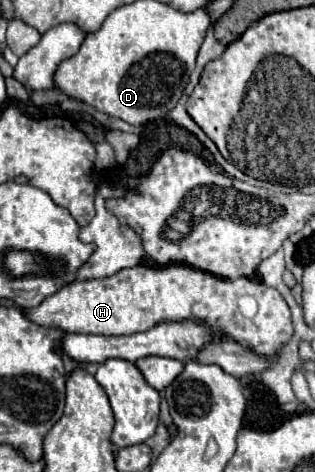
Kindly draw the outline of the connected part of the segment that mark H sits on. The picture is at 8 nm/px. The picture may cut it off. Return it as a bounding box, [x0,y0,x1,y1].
[25,263,293,357]

